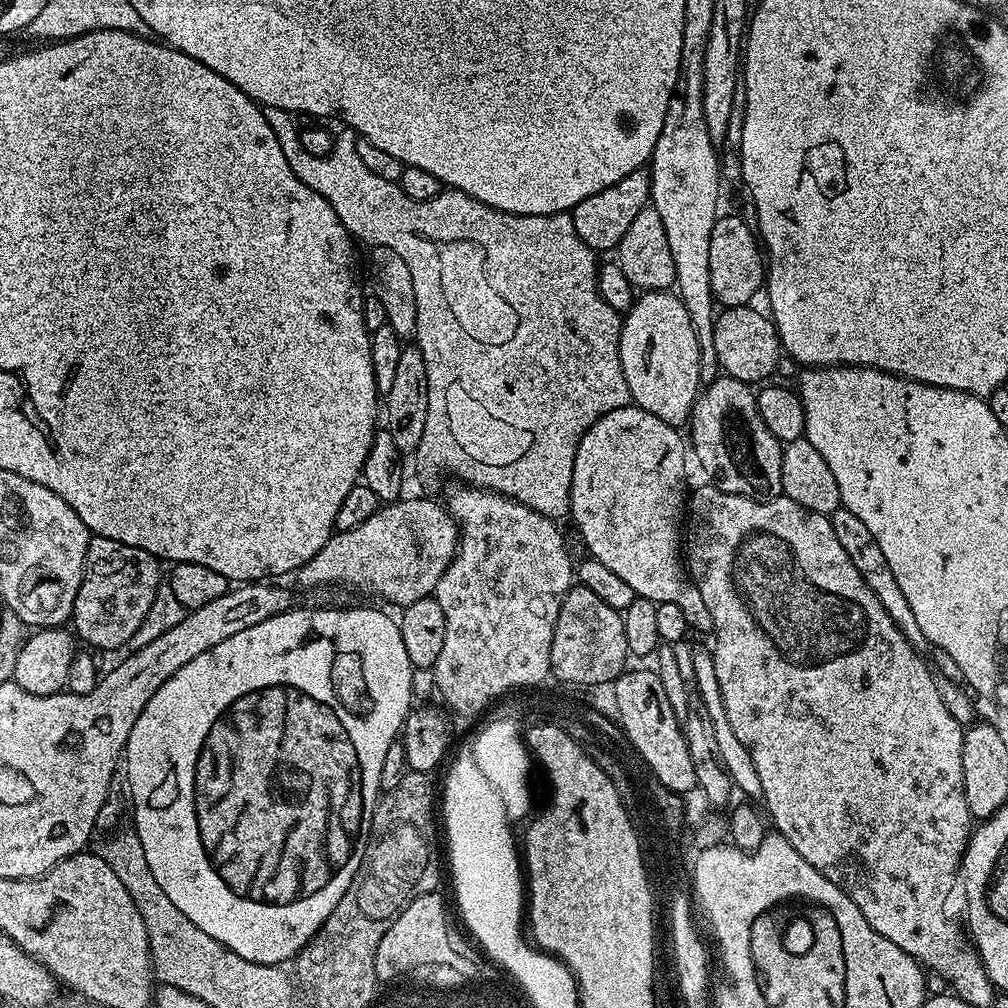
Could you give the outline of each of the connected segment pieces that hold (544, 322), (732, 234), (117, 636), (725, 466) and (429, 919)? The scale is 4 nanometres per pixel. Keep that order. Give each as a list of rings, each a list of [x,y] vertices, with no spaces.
[[[270,106],[264,108],[264,117],[266,122],[270,122],[270,130],[274,130],[274,138],[278,138],[278,146],[282,146],[282,154],[286,154],[286,162],[290,162],[290,170],[302,182],[306,182],[306,186],[310,186],[310,190],[314,190],[318,194],[322,194],[322,198],[326,198],[326,202],[330,202],[330,206],[334,206],[334,214],[338,214],[338,218],[342,222],[342,226],[346,226],[346,230],[357,241],[360,240],[365,246],[376,245],[378,247],[390,247],[406,262],[407,269],[414,282],[414,294],[417,300],[417,326],[414,335],[414,343],[420,348],[422,357],[425,358],[426,364],[426,382],[429,386],[429,406],[426,411],[426,428],[423,431],[421,444],[417,446],[414,453],[414,459],[420,463],[420,468],[430,475],[436,476],[439,472],[456,472],[457,481],[463,482],[465,485],[489,492],[497,492],[503,496],[514,498],[518,502],[522,502],[526,506],[530,506],[534,510],[538,510],[543,516],[549,516],[551,520],[559,521],[560,516],[567,517],[572,511],[572,479],[574,478],[574,454],[578,450],[578,442],[580,436],[586,434],[586,430],[590,426],[594,426],[594,422],[600,416],[610,414],[610,410],[618,410],[619,408],[627,408],[632,404],[632,395],[630,394],[630,386],[626,386],[626,374],[622,374],[622,358],[620,357],[620,326],[622,323],[621,313],[614,310],[614,306],[606,306],[606,302],[602,302],[602,294],[598,294],[598,282],[596,281],[596,270],[598,267],[597,253],[592,251],[590,246],[586,246],[586,242],[582,242],[582,238],[578,238],[578,230],[574,230],[574,222],[571,215],[566,212],[558,214],[542,214],[541,216],[519,216],[518,214],[510,214],[502,210],[494,210],[490,206],[486,206],[482,202],[478,202],[472,196],[466,195],[464,192],[455,190],[442,190],[438,194],[438,198],[430,198],[426,202],[414,202],[414,198],[406,198],[406,194],[402,194],[399,183],[386,178],[378,178],[378,174],[373,174],[366,166],[366,162],[362,162],[362,158],[356,149],[358,137],[353,128],[345,127],[341,136],[335,137],[331,152],[324,156],[315,156],[310,154],[310,150],[306,150],[306,146],[302,146],[300,141],[300,132],[294,121],[293,113],[282,110],[278,106]]]
[[[720,214],[714,222],[714,230],[710,230],[710,286],[717,305],[724,308],[751,305],[756,291],[759,288],[761,291],[766,284],[766,260],[757,233],[749,221],[748,224],[740,216]]]
[[[93,535],[88,542],[84,577],[80,583],[78,594],[72,607],[71,627],[81,641],[85,640],[89,649],[120,648],[132,639],[134,630],[142,626],[142,618],[146,618],[146,610],[150,610],[150,602],[154,602],[154,594],[162,586],[161,561],[150,555],[146,550],[138,550],[134,546],[126,546],[122,542],[114,542],[110,538]]]
[[[723,374],[716,377],[701,391],[696,397],[696,404],[692,407],[690,417],[690,429],[692,428],[692,440],[690,436],[690,444],[696,447],[696,456],[700,459],[700,464],[709,472],[711,483],[715,484],[724,492],[729,492],[735,496],[749,496],[751,500],[775,500],[782,493],[782,454],[784,453],[781,442],[778,438],[774,438],[774,434],[770,434],[770,430],[766,430],[766,426],[762,422],[762,414],[758,414],[758,402],[756,401],[756,392],[747,384],[743,384],[738,378],[733,376],[725,376]]]
[[[439,891],[427,892],[414,902],[410,902],[398,914],[396,921],[382,934],[382,942],[378,942],[378,954],[374,954],[374,970],[377,981],[383,982],[392,972],[398,971],[398,966],[421,964],[422,958],[436,958],[446,950],[446,938],[450,936],[444,932],[445,915],[450,911],[449,905],[444,905]]]

